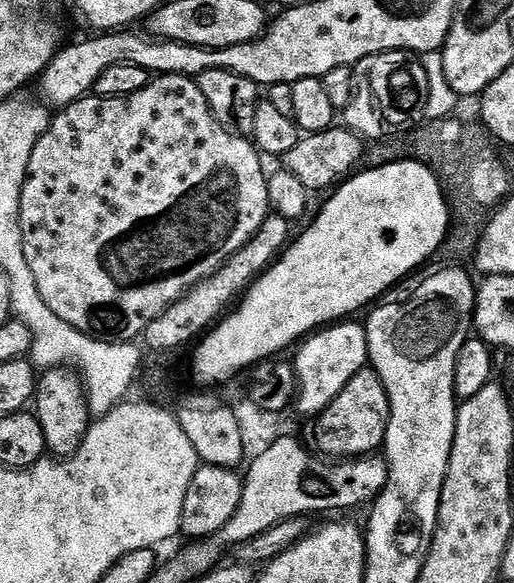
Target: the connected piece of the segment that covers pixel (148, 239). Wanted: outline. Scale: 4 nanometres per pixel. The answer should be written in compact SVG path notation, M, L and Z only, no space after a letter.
M159 75L132 95L120 95L117 99L84 97L62 108L58 114L52 118L49 129L33 149L21 193L19 224L25 261L29 261L31 270L29 279L41 293L45 305L49 305L49 309L53 309L61 321L73 325L73 329L112 343L130 343L138 340L147 326L158 315L165 313L165 309L169 309L169 305L176 303L192 287L219 270L255 236L257 229L261 229L268 215L272 214L267 188L268 172L263 171L264 160L254 142L234 130L222 127L213 117L198 82L185 75Z

